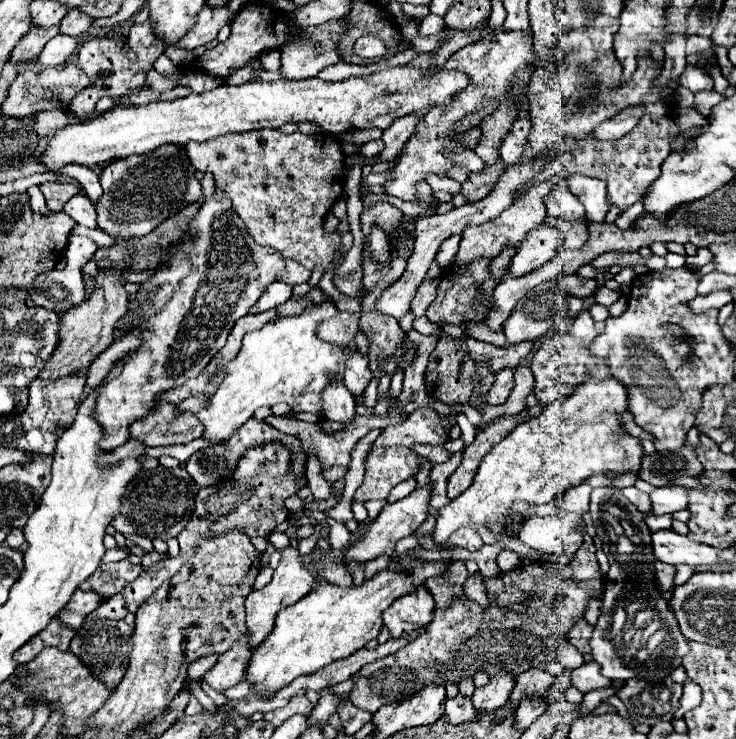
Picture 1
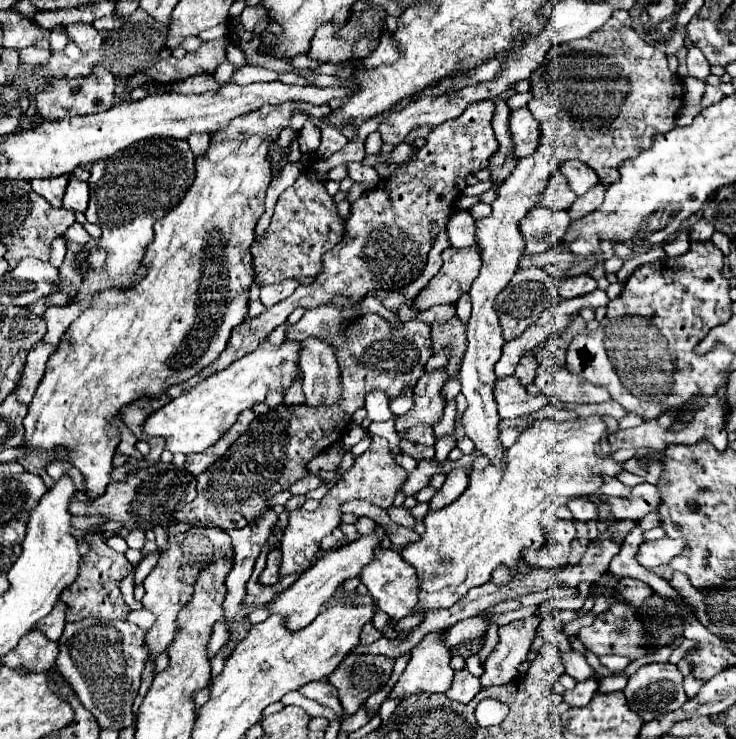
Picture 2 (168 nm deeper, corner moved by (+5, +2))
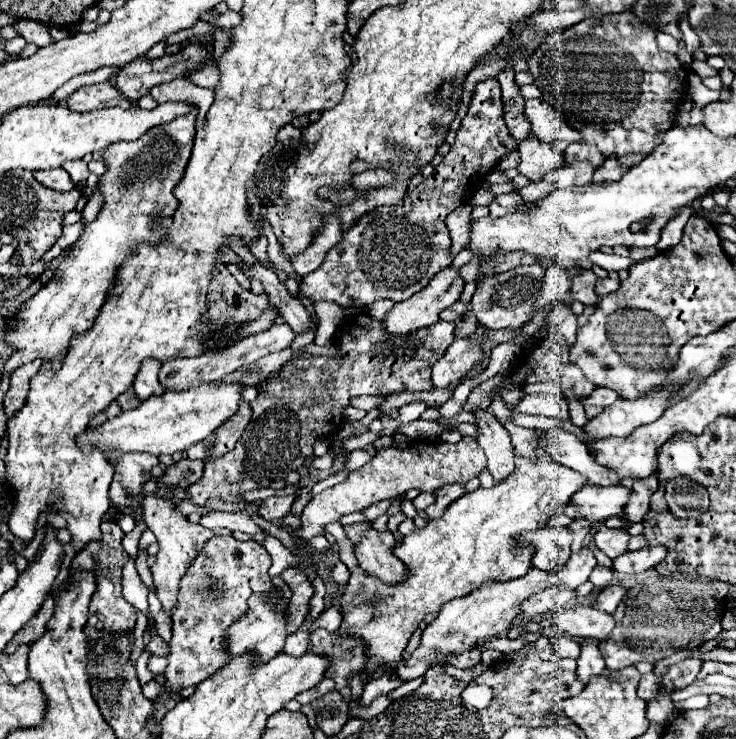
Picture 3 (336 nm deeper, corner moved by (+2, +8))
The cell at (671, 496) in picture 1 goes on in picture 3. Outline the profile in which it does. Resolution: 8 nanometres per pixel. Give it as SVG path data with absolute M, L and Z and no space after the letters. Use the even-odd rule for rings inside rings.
M587 484L567 502L565 514L571 518L587 518L589 522L607 520L623 512L631 494L633 490L623 484L611 488Z

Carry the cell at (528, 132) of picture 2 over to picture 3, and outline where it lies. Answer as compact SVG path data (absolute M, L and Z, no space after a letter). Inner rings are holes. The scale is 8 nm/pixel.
M535 98L535 100L525 100L525 118L531 124L531 134L545 142L557 142L557 140L565 140L565 142L581 142L581 134L575 132L567 120L545 100Z

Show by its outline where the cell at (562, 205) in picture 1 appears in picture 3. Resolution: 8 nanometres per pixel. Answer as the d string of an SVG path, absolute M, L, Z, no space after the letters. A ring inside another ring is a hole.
M529 136L529 140L523 142L523 148L519 148L519 174L527 176L531 182L539 182L549 174L551 170L559 168L561 162L561 150L565 144L543 144L535 136Z

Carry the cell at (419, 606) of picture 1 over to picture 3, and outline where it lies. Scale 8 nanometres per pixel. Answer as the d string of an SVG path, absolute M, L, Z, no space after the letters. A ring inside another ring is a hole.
M371 528L355 546L355 556L363 572L379 578L387 586L395 586L407 580L407 566L393 554L393 548L395 536L391 532Z

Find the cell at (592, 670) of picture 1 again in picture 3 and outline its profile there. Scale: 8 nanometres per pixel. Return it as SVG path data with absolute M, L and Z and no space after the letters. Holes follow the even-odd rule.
M555 636L555 638L551 638L551 646L553 646L553 650L555 650L555 654L559 658L573 658L573 660L577 660L579 652L581 652L581 646L575 640L571 640L569 636Z

